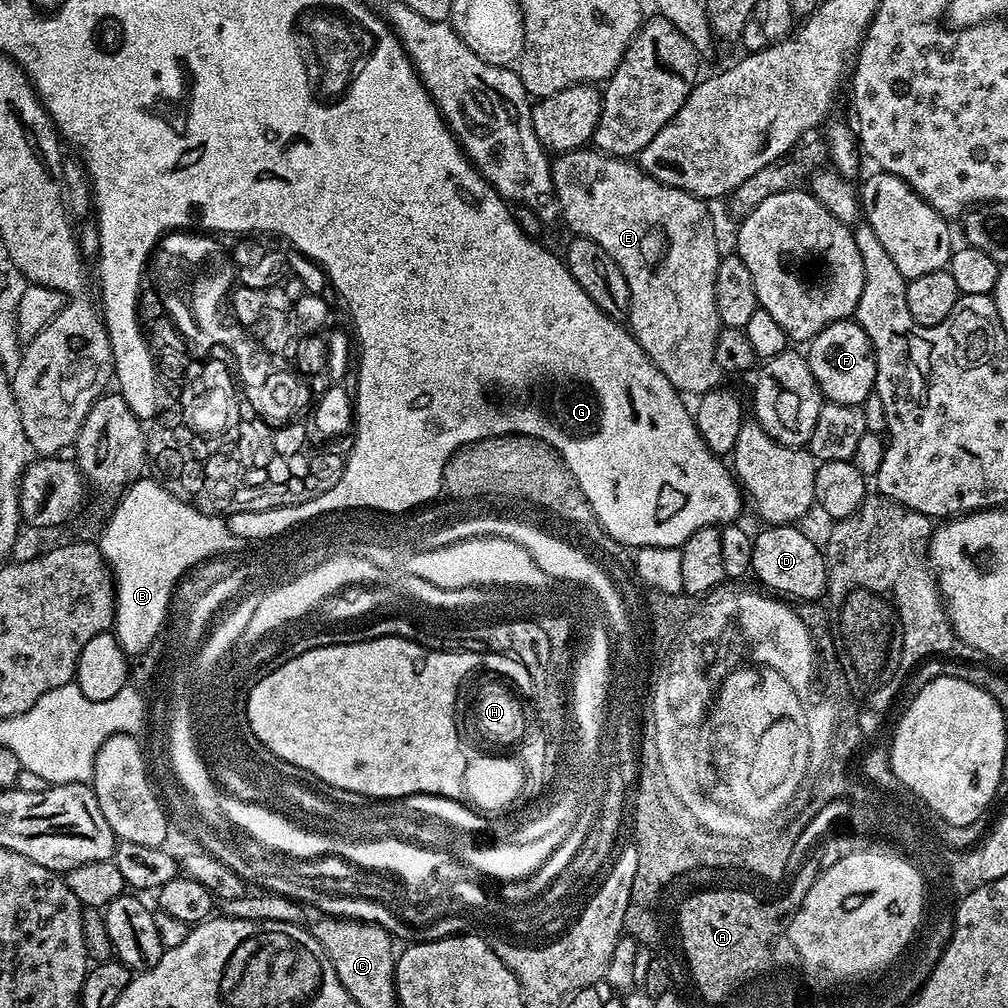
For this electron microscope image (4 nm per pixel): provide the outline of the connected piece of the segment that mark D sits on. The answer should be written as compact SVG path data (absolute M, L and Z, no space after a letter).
M777 524L775 526L761 527L761 532L755 533L752 545L754 554L752 555L752 572L762 583L773 593L781 597L797 596L800 600L816 600L825 595L828 587L828 565L824 562L824 553L821 545L815 544L804 532L799 532L799 527L791 524Z

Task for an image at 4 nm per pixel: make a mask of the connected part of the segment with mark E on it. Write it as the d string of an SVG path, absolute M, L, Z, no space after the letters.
M592 146L561 152L551 161L551 166L553 190L562 220L573 228L575 235L598 242L598 246L618 262L618 270L622 270L622 278L626 278L630 290L626 324L650 362L666 374L681 394L703 394L721 387L722 373L714 358L714 342L722 327L716 305L716 279L722 249L716 245L716 224L708 209L711 207L699 196L650 178L639 163L610 156Z

